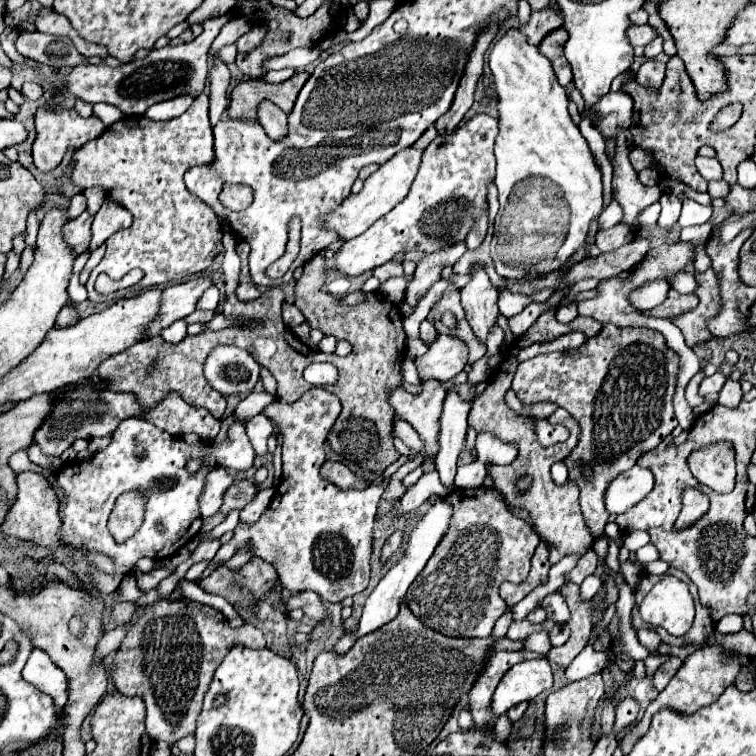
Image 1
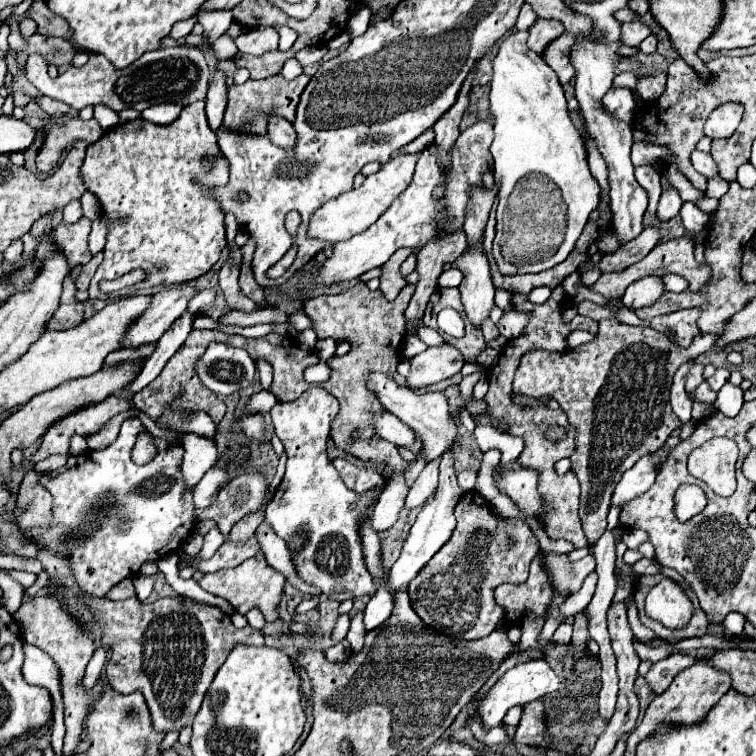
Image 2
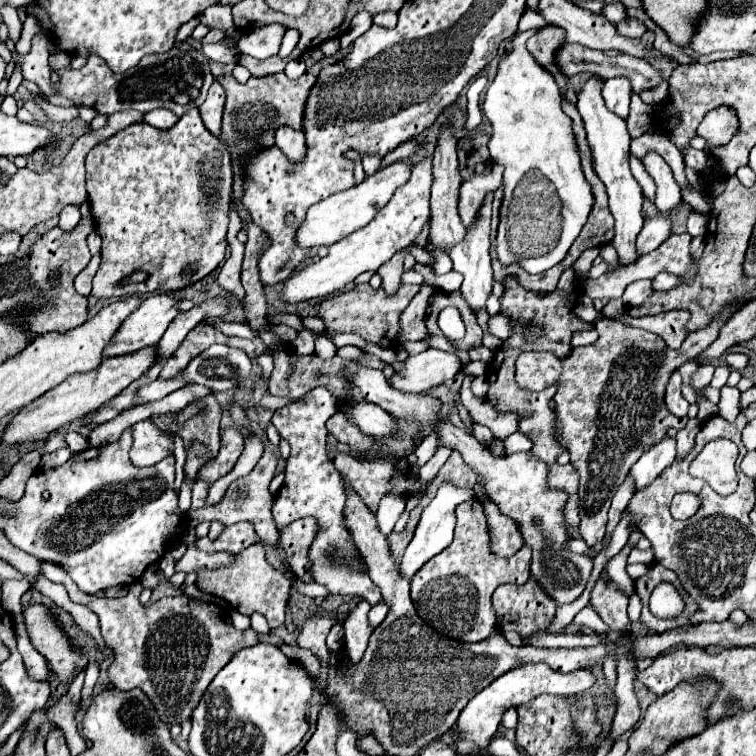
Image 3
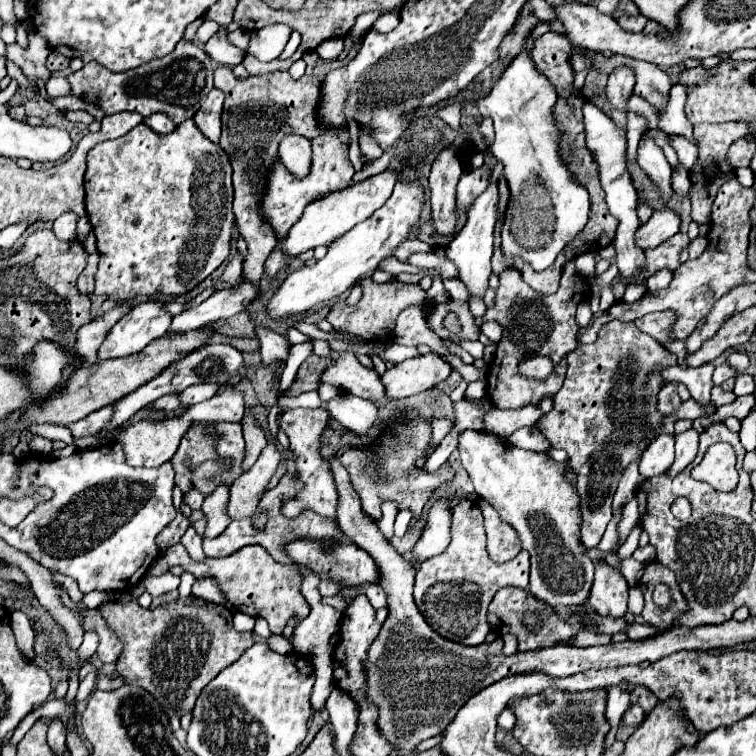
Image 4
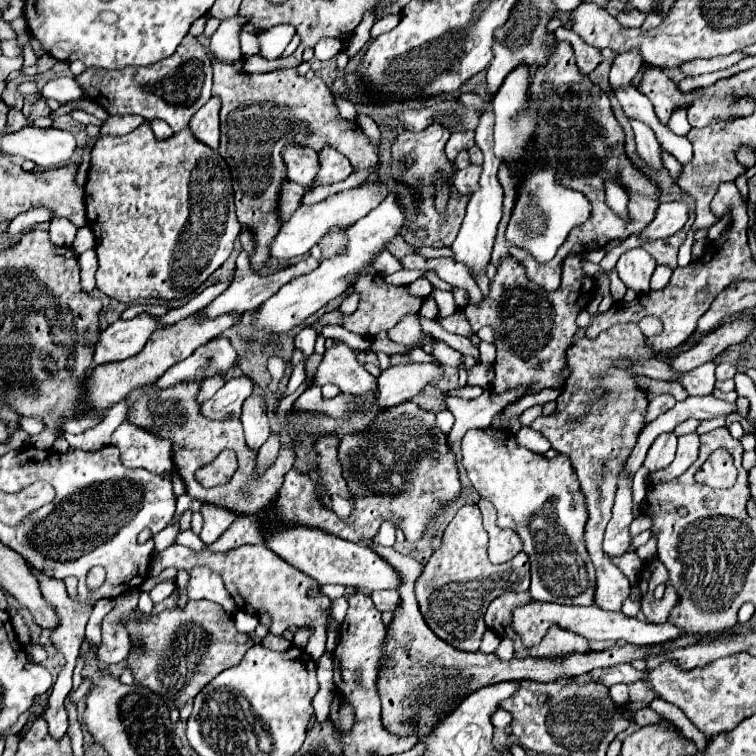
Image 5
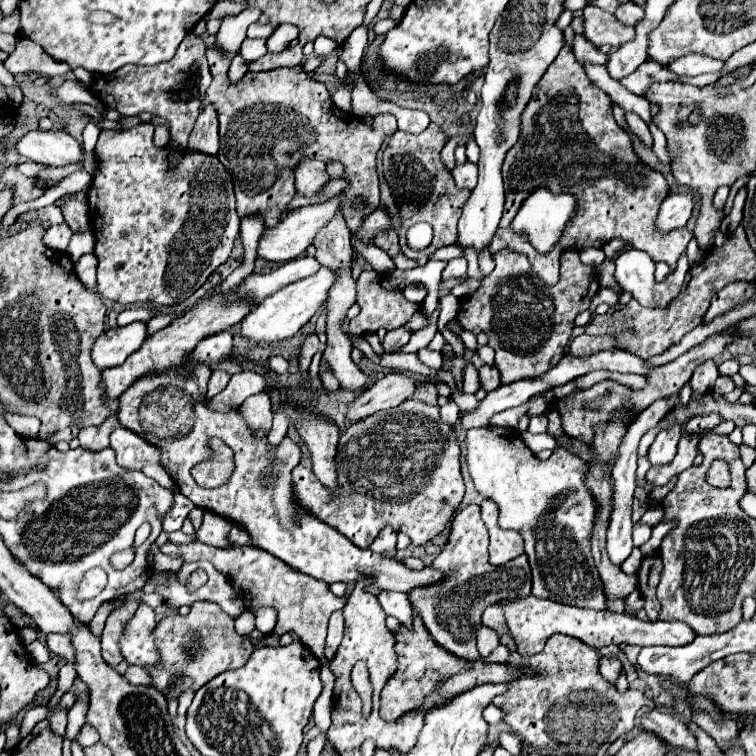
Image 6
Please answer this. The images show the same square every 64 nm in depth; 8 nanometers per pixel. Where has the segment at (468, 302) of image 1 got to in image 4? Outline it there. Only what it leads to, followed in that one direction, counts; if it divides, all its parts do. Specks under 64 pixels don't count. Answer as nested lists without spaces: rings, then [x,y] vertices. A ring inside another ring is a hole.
[[[490,184],[484,194],[476,198],[476,204],[472,204],[468,212],[468,220],[460,234],[446,246],[446,256],[456,264],[460,280],[466,284],[470,298],[484,298],[488,290],[488,278],[492,274],[490,256],[492,256],[492,234],[494,234],[494,222],[496,222],[496,202],[498,202],[498,186]]]

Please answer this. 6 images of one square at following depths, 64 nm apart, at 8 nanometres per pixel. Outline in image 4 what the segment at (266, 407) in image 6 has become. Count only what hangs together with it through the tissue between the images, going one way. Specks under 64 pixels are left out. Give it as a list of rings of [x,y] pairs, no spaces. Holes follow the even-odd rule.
[[[246,414],[242,426],[244,426],[244,440],[246,440],[246,456],[242,462],[242,472],[248,472],[268,442],[264,430],[252,420],[252,414]]]

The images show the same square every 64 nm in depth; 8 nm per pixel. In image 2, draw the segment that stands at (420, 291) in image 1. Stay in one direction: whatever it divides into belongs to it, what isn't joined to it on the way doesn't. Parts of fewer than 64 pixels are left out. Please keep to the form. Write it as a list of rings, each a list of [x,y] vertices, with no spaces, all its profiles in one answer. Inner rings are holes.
[[[456,232],[456,236],[444,236],[444,240],[436,240],[436,244],[426,244],[418,252],[416,272],[420,276],[416,290],[406,308],[406,320],[414,320],[420,324],[420,316],[426,310],[428,298],[438,286],[438,276],[444,272],[444,264],[454,264],[454,260],[466,250],[464,232]]]

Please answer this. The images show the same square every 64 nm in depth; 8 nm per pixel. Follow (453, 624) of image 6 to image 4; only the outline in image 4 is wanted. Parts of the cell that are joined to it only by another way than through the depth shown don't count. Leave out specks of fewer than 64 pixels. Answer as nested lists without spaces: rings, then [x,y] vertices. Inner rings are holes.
[[[462,500],[460,504],[456,504],[452,514],[452,542],[442,554],[428,558],[418,568],[414,582],[414,600],[424,620],[436,632],[440,632],[440,636],[452,642],[476,646],[482,644],[492,630],[488,622],[488,604],[492,602],[492,596],[504,586],[528,586],[530,556],[526,550],[522,550],[510,562],[498,564],[490,560],[486,552],[484,518],[478,504]]]

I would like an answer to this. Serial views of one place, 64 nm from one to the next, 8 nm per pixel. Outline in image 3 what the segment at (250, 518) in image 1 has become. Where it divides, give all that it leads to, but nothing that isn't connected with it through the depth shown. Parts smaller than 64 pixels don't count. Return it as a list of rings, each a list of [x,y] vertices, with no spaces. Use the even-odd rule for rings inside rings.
[[[238,522],[238,524],[232,524],[232,526],[224,528],[224,532],[220,534],[218,540],[212,542],[208,538],[196,538],[194,544],[196,544],[198,550],[204,550],[204,552],[226,550],[226,552],[238,554],[254,542],[258,542],[254,526],[250,522]]]

